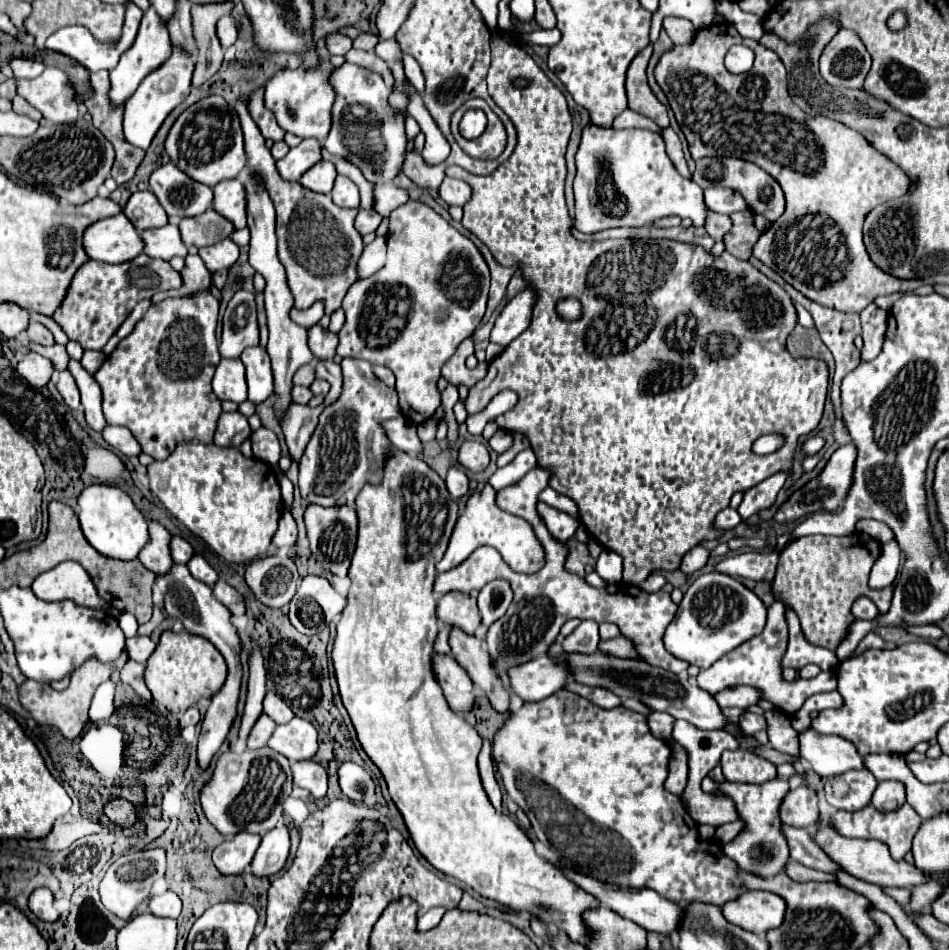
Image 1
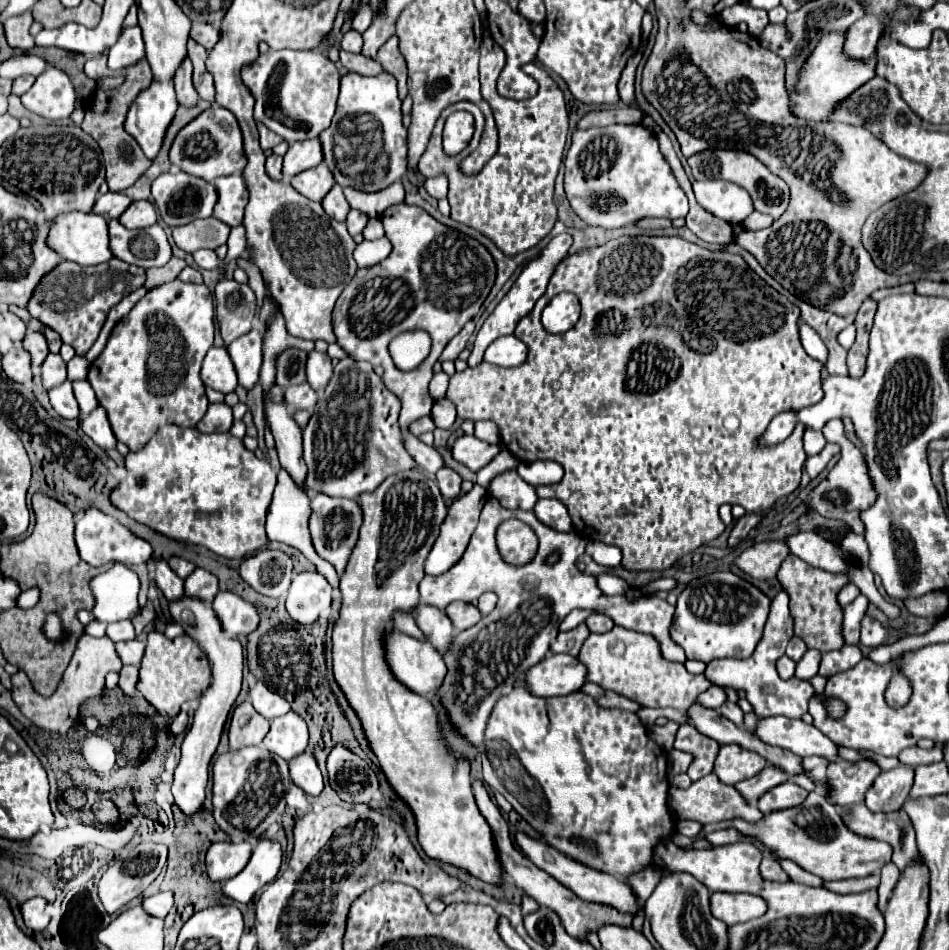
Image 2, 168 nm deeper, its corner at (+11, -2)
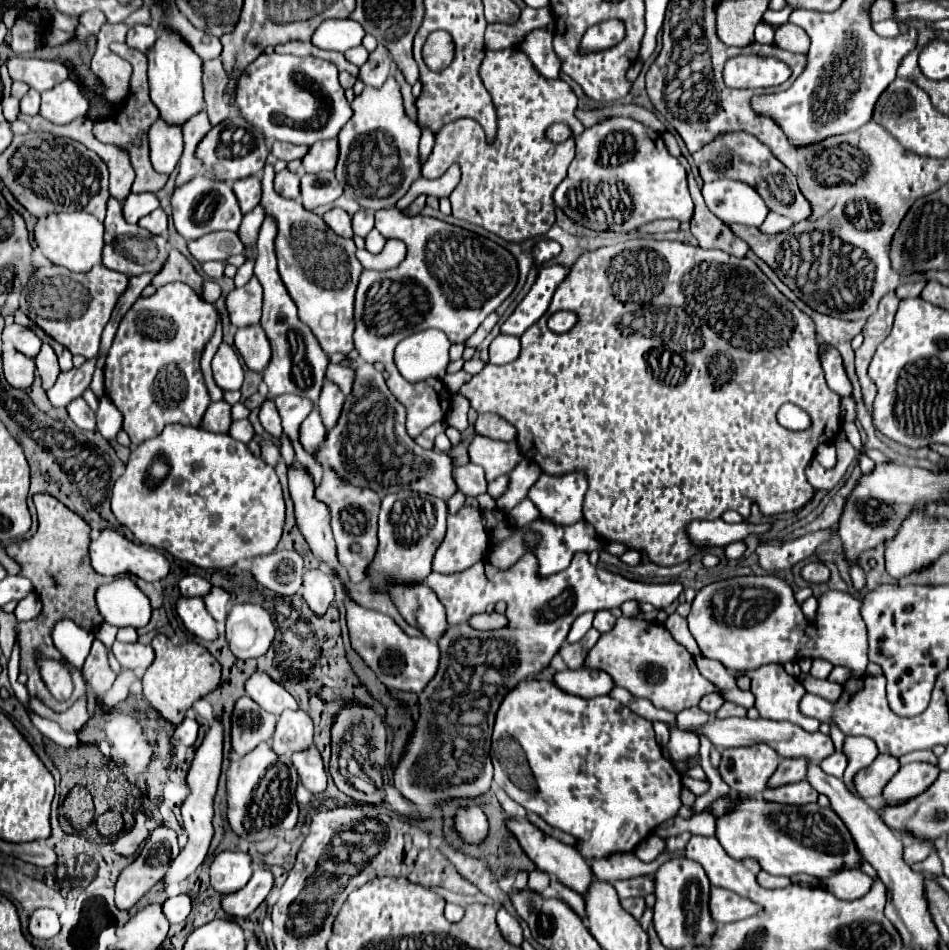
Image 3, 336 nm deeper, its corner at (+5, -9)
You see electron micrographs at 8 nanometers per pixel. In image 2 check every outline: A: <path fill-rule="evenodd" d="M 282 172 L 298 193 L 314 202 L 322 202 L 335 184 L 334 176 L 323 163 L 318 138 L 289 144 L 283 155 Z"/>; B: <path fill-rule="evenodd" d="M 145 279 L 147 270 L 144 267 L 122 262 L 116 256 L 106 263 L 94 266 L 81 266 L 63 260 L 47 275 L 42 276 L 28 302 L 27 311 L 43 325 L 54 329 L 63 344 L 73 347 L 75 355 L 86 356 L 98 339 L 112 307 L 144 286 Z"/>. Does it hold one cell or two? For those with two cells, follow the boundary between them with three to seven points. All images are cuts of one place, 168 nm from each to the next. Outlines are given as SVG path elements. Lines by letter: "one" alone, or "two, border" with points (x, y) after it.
A: two, border (322, 162), (298, 172), (289, 180)
B: one

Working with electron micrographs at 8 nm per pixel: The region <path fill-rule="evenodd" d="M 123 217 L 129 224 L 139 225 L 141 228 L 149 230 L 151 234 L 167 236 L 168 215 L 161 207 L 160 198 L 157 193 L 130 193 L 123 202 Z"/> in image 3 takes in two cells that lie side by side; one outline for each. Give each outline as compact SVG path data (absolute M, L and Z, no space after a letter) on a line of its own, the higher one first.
M130 193L123 202L123 217L129 224L137 225L140 218L161 207L157 193Z
M160 207L143 218L140 218L137 225L145 230L149 230L151 234L167 236L168 221L166 211Z

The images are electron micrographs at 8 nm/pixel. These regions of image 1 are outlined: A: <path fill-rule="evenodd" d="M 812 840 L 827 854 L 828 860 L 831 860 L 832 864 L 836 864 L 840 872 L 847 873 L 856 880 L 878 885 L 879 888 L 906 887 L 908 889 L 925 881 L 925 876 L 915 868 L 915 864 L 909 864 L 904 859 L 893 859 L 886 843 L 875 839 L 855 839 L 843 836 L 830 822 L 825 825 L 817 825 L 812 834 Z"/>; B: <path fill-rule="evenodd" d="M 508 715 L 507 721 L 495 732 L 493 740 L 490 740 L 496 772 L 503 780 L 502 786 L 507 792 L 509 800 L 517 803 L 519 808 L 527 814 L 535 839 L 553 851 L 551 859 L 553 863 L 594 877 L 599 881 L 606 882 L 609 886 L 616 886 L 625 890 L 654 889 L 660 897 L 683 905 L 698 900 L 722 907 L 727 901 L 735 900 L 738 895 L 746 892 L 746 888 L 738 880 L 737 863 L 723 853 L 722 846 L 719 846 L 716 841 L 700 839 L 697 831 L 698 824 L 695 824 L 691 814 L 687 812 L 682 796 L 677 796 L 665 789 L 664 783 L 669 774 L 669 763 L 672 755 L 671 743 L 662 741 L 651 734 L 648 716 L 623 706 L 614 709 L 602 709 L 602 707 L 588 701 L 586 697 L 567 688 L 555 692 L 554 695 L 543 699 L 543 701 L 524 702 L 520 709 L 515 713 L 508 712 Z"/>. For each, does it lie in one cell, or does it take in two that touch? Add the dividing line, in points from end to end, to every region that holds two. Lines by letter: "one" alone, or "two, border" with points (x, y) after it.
A: one
B: one

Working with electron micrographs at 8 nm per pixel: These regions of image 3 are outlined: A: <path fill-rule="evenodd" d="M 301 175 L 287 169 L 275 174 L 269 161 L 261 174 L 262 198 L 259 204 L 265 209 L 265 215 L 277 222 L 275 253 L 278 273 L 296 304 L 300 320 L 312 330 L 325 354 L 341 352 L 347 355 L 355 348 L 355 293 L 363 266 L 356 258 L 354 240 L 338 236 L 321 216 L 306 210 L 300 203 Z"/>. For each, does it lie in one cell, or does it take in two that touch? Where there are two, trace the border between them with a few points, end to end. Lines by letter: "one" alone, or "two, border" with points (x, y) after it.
A: two, border (275, 174), (272, 178), (273, 188), (283, 197), (296, 198), (298, 200)

